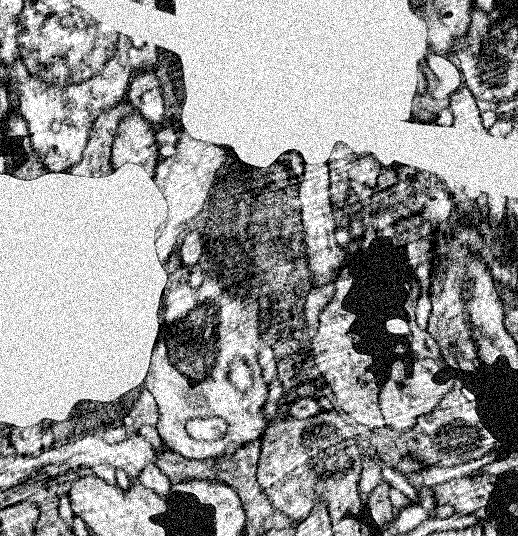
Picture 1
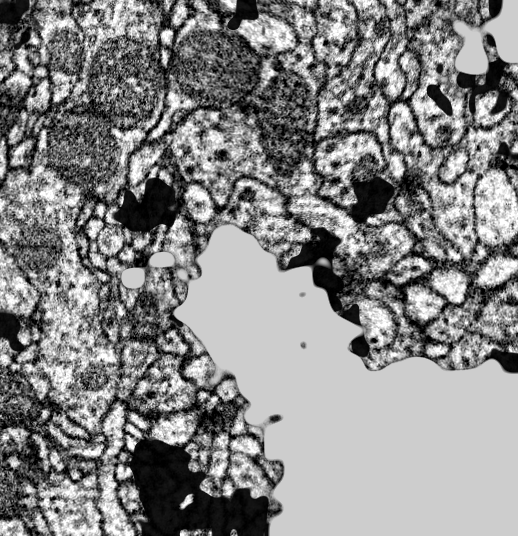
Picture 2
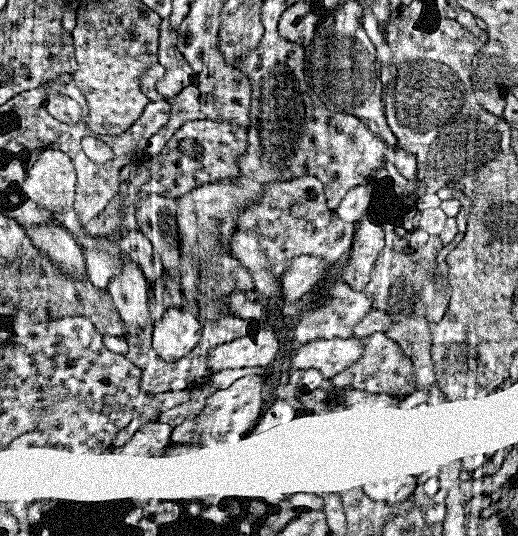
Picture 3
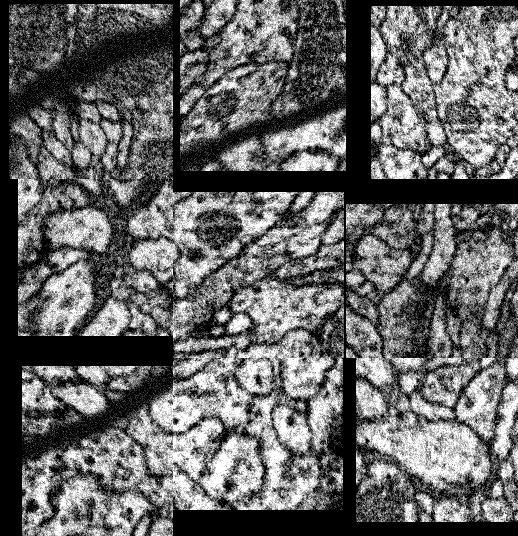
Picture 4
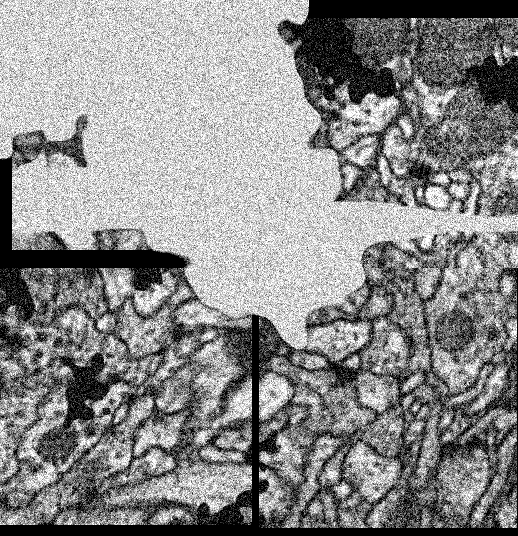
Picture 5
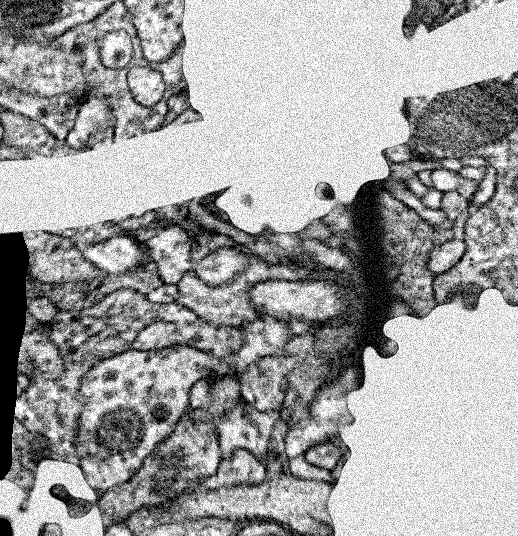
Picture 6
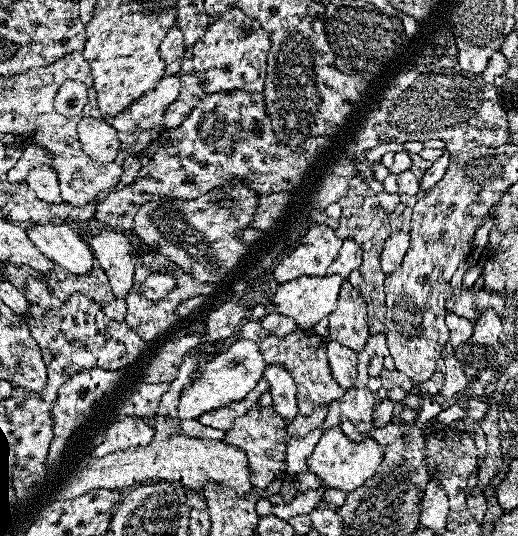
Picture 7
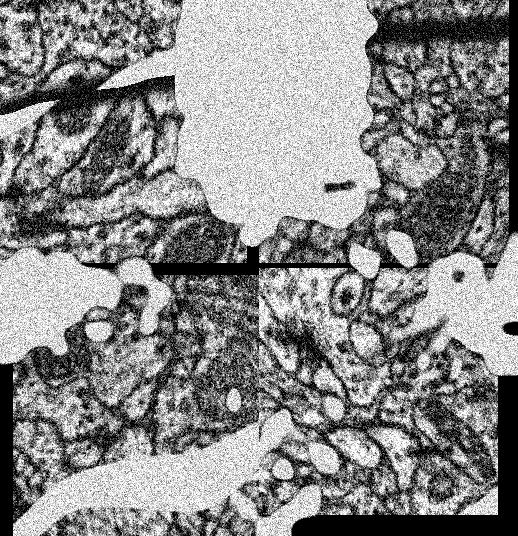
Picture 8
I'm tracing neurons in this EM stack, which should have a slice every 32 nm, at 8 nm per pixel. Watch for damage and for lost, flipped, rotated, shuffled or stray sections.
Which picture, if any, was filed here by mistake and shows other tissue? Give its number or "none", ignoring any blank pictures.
1

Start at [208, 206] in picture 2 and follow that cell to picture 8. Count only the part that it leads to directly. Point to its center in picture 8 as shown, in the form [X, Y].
[137, 406]

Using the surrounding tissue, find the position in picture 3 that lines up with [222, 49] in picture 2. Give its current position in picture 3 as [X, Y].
[333, 49]

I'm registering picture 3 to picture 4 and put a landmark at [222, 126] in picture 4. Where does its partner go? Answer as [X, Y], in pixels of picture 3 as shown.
[199, 166]

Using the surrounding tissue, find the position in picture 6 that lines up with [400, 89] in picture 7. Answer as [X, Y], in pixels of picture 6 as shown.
[425, 102]

